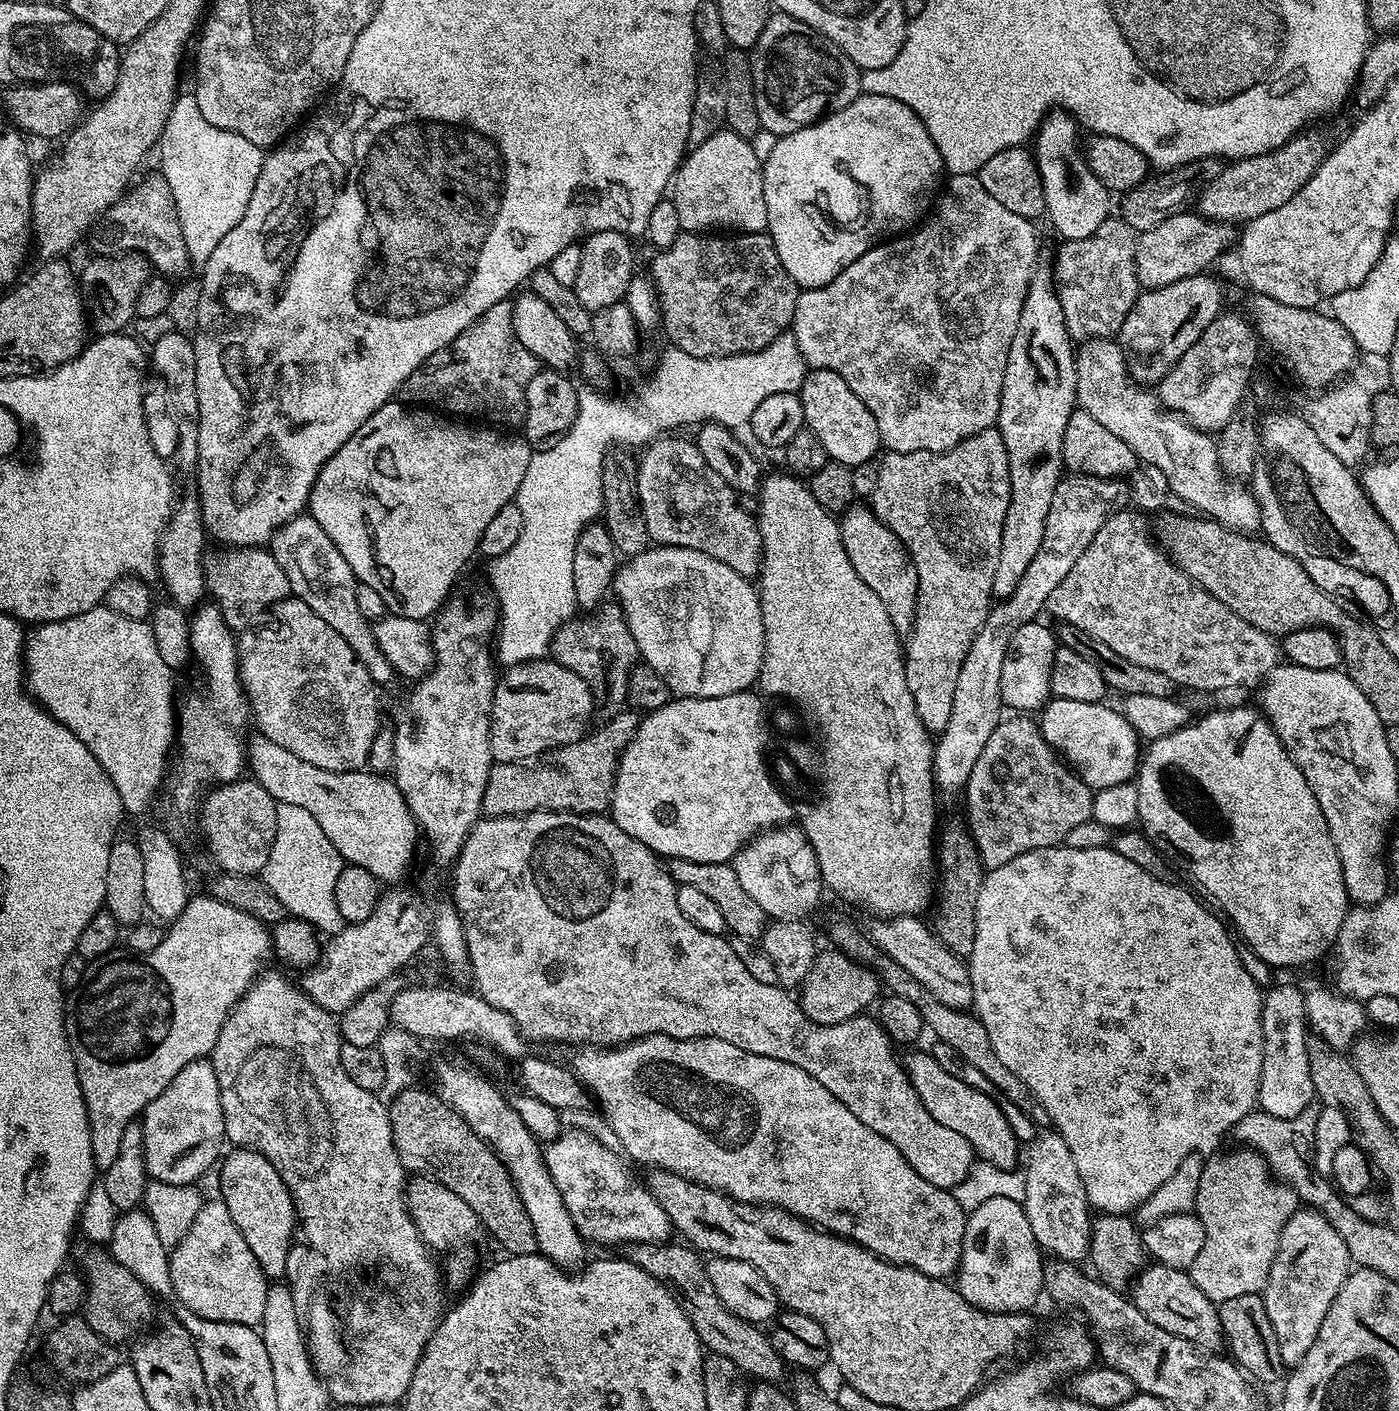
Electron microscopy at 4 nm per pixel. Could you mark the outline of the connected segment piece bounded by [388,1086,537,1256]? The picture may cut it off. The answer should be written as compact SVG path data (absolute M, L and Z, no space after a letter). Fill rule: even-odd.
M420 1087L407 1088L388 1105L394 1146L405 1169L417 1176L431 1176L442 1182L442 1186L454 1190L454 1194L478 1214L483 1231L489 1232L507 1255L537 1252L530 1214L526 1214L526 1206L522 1206L522 1198L518 1198L518 1190L506 1166L488 1144L466 1126L462 1117L442 1102L439 1094Z

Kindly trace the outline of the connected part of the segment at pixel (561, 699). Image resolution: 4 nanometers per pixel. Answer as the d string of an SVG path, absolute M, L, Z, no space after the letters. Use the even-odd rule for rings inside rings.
M551 658L531 660L521 664L513 664L508 672L499 677L496 682L496 693L492 699L492 758L498 764L518 764L532 762L543 757L544 753L553 748L561 748L563 744L572 744L582 740L589 727L588 719L594 716L594 697L590 686L574 674L566 666L557 664Z

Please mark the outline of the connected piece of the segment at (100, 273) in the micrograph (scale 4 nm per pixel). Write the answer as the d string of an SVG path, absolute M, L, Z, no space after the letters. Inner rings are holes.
M96 254L91 258L93 260L78 272L80 294L84 297L84 307L88 313L91 331L97 337L112 338L120 334L120 331L134 320L138 294L142 294L150 279L150 265L139 254L111 256Z

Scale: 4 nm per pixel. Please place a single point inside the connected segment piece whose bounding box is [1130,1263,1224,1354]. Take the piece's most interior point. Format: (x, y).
(1167, 1296)

